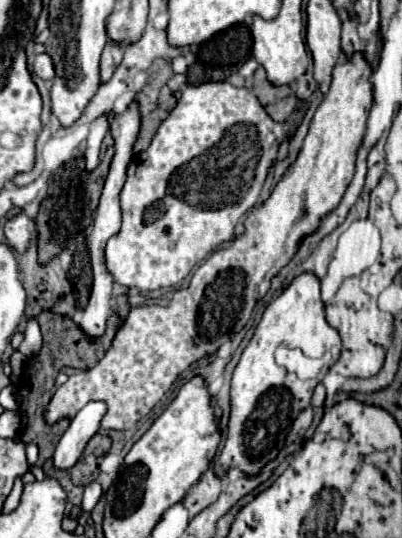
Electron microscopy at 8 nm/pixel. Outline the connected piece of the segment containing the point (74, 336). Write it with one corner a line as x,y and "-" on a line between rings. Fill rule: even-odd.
113,313
107,321
107,329
105,335
101,337
87,337
87,333
83,333
83,329
79,329
79,325
75,325
75,321
71,317
55,317
55,315
47,315
47,317
37,317
39,325
41,325
41,335
43,335
43,347
41,351
31,357
27,361
27,377
25,379
25,387
27,389
19,389
21,395
21,405
19,405
19,415
21,415
21,433
19,439
25,443
35,443
39,447
39,459
37,465
43,467
43,463
47,459
53,457
55,445
63,435
63,427
69,425
69,419
61,419
57,423
47,423
43,413
47,411
47,405
53,397
55,391
55,377
63,367
75,367
75,369
91,369
97,365
97,361
105,355
105,351
109,349
117,329
121,327
121,319

